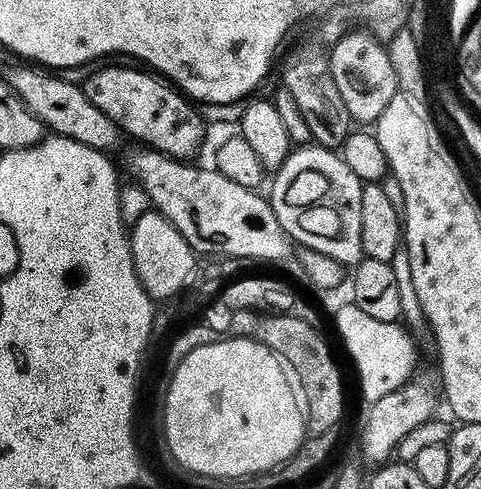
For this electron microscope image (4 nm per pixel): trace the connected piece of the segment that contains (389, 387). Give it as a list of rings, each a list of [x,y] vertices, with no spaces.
[[[353,301],[346,304],[334,315],[334,327],[358,370],[358,379],[362,382],[360,395],[364,400],[367,395],[378,395],[384,397],[384,393],[392,393],[400,389],[415,374],[414,362],[418,357],[414,353],[414,343],[410,340],[408,332],[402,328],[401,322],[389,323],[380,321],[377,317],[371,317],[364,313]]]

